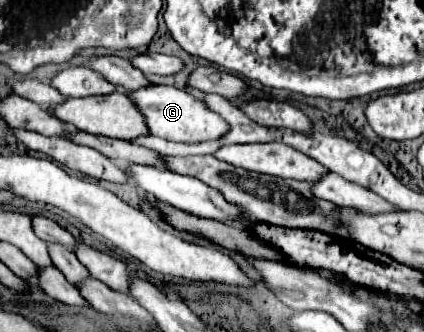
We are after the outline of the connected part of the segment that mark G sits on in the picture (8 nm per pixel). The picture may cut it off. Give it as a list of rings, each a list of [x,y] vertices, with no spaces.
[[[150,84],[150,86],[142,86],[142,90],[132,90],[132,92],[126,92],[122,86],[118,86],[116,90],[124,92],[134,102],[134,106],[138,106],[150,134],[154,136],[174,142],[204,142],[204,140],[214,140],[228,130],[226,122],[218,114],[208,110],[206,104],[202,104],[188,92],[178,90],[174,86]]]

